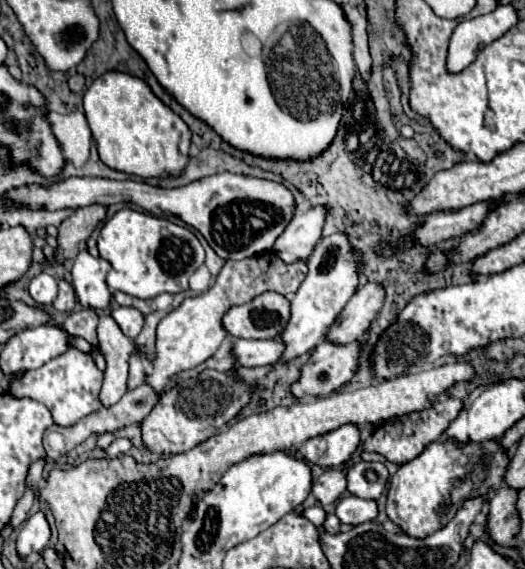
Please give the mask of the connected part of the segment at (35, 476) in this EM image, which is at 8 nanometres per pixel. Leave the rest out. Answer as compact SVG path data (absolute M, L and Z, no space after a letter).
M41 459L41 461L37 461L37 463L33 463L33 467L29 469L29 477L27 477L27 485L35 491L35 489L39 489L39 483L41 483L41 471L43 471L43 467L45 467L45 461Z

